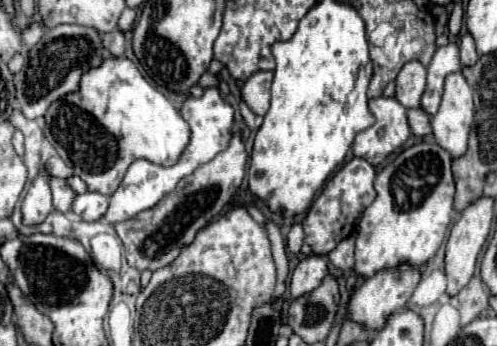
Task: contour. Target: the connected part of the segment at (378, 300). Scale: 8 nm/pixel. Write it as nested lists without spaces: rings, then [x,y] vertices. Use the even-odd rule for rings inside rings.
[[[400,266],[392,270],[382,270],[372,278],[366,278],[362,286],[354,288],[350,300],[348,300],[348,320],[360,324],[364,330],[380,330],[384,328],[390,314],[400,312],[404,304],[410,300],[416,284],[420,282],[422,266]]]

